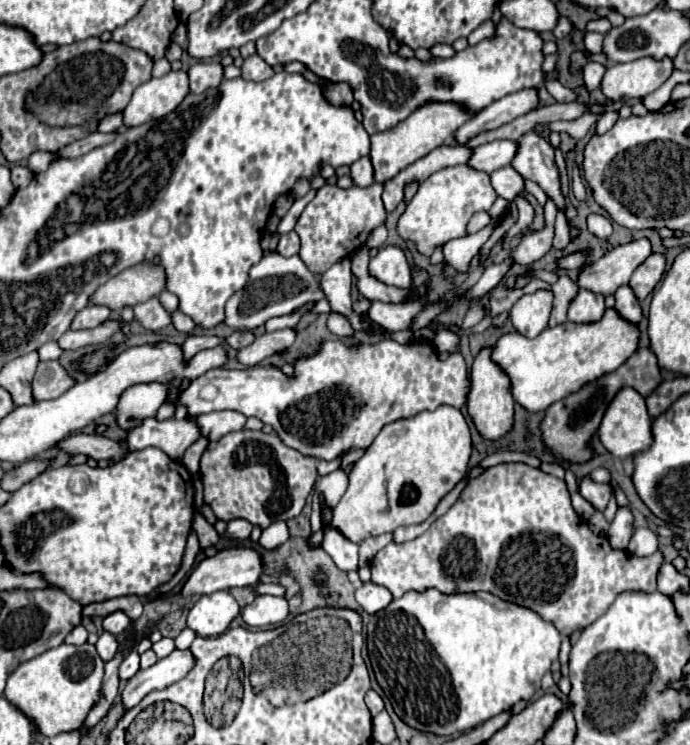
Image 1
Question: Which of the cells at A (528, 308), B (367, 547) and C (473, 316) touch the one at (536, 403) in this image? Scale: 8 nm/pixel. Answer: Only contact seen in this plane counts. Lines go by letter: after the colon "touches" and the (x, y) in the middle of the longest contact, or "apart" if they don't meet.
A: touches (530, 337)
B: apart
C: apart

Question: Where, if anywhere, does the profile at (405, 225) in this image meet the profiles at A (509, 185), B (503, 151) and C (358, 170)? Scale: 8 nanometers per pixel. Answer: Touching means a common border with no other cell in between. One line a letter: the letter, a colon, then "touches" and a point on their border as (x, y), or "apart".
A: touches (492, 185)
B: touches (476, 169)
C: apart

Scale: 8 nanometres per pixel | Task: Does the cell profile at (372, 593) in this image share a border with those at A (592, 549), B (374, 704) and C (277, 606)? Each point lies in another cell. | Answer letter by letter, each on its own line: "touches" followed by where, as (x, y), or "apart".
A: touches (384, 587)
B: apart
C: apart

